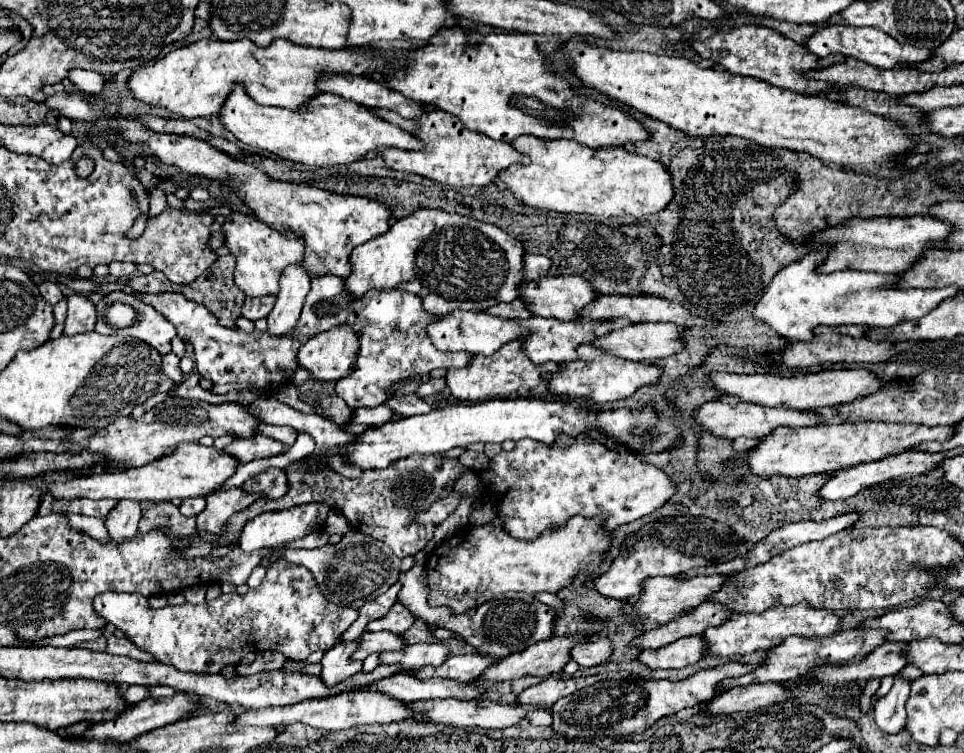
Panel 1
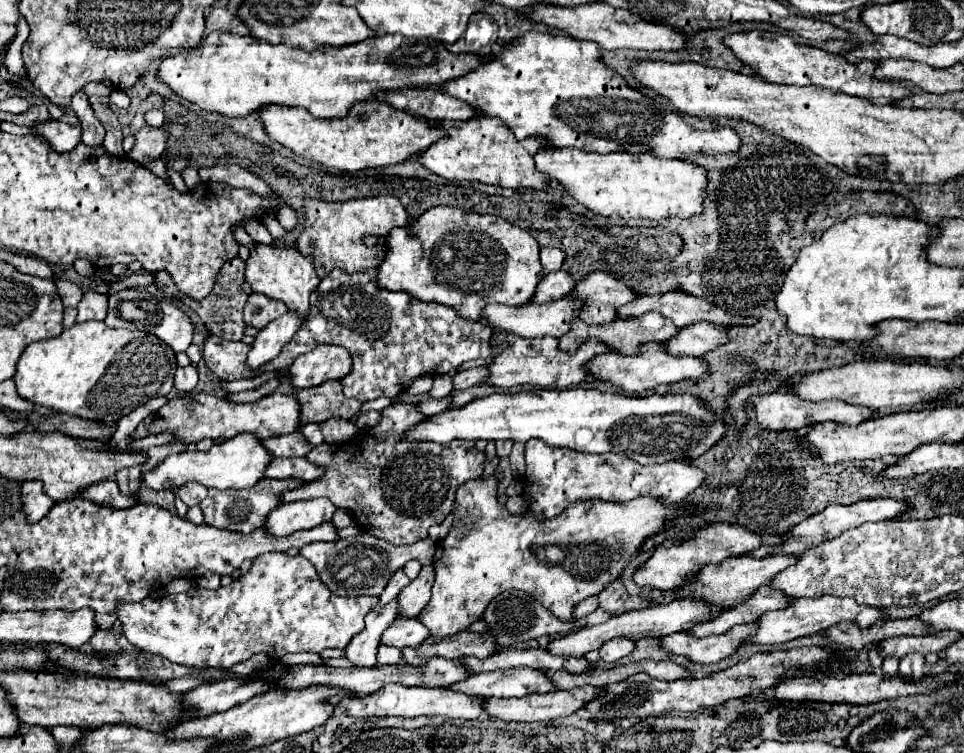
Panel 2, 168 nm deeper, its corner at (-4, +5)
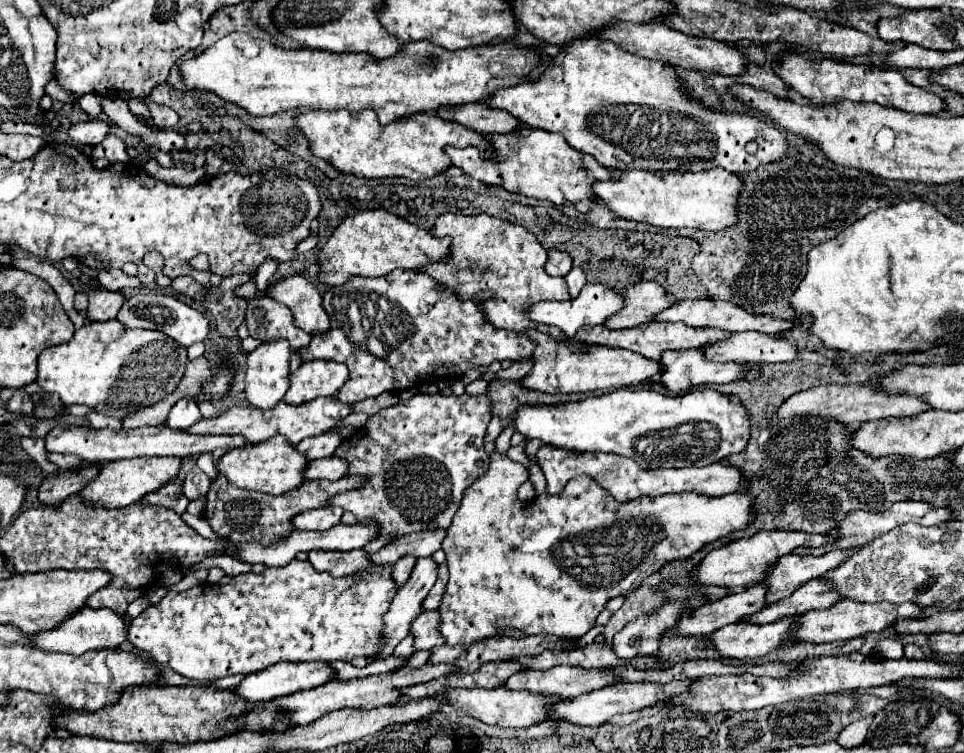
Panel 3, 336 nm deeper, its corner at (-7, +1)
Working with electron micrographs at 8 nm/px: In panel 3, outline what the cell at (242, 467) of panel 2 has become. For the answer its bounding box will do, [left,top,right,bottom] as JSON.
[215,435,307,495]

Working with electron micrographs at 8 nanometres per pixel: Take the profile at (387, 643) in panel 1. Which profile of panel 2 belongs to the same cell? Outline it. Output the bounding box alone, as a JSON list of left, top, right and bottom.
[382,617,428,647]

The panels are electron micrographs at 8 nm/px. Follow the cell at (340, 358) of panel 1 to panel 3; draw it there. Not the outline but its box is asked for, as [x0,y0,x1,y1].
[285,359,347,405]

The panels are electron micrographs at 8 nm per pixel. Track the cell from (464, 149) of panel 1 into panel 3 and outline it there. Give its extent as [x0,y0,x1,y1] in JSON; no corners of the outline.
[445,125,609,213]

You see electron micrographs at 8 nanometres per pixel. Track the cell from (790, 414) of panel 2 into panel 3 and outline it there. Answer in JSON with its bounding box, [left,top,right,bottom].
[777,385,929,427]

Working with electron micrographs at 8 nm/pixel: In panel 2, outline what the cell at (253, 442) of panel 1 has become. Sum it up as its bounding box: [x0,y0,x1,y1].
[262,431,312,457]

